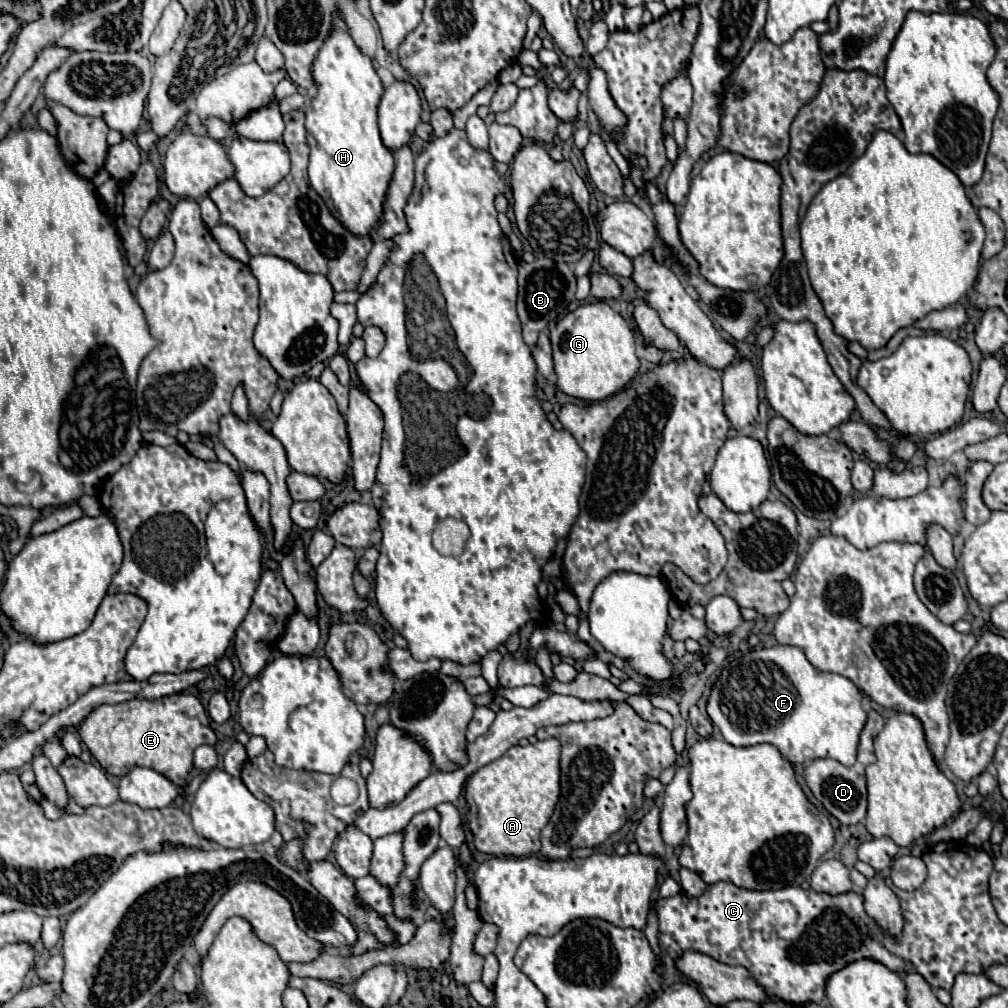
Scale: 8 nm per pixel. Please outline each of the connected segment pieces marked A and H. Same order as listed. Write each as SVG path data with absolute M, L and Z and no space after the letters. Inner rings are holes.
M557 738L539 740L529 746L513 746L467 780L469 828L479 852L517 858L539 852L539 832L549 822L560 796L560 754Z
M335 16L333 20L331 34L315 58L313 78L319 94L309 102L311 112L307 112L305 120L307 142L311 146L311 188L351 234L373 236L383 216L383 198L395 162L381 142L377 128L377 106L383 94L381 80L371 58L355 46L343 16Z

